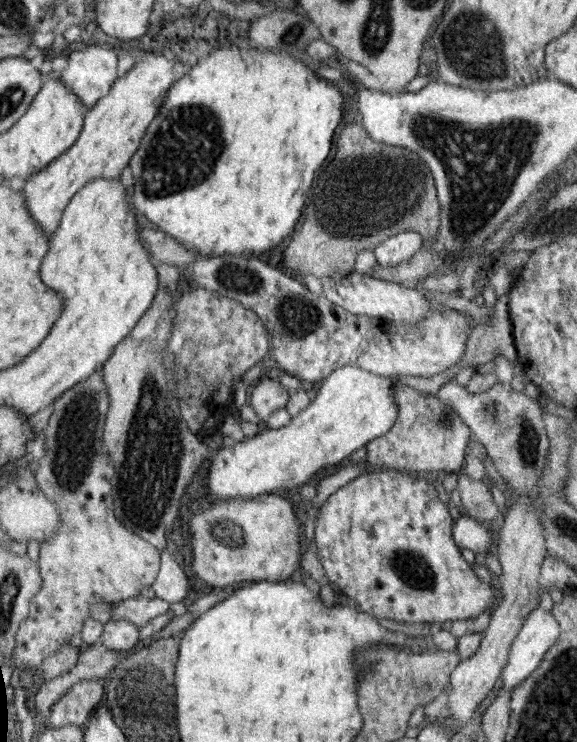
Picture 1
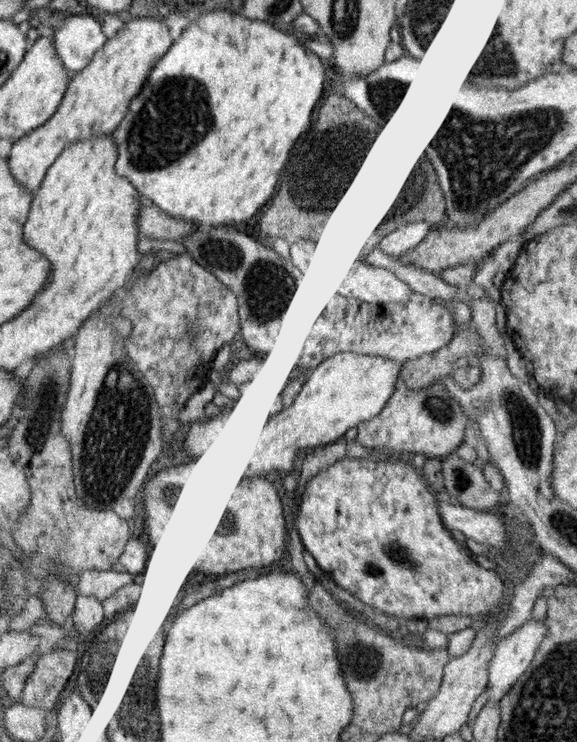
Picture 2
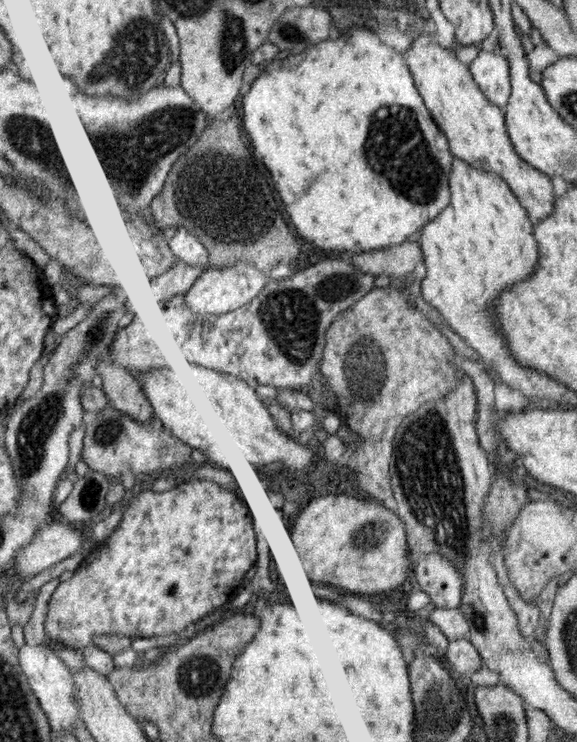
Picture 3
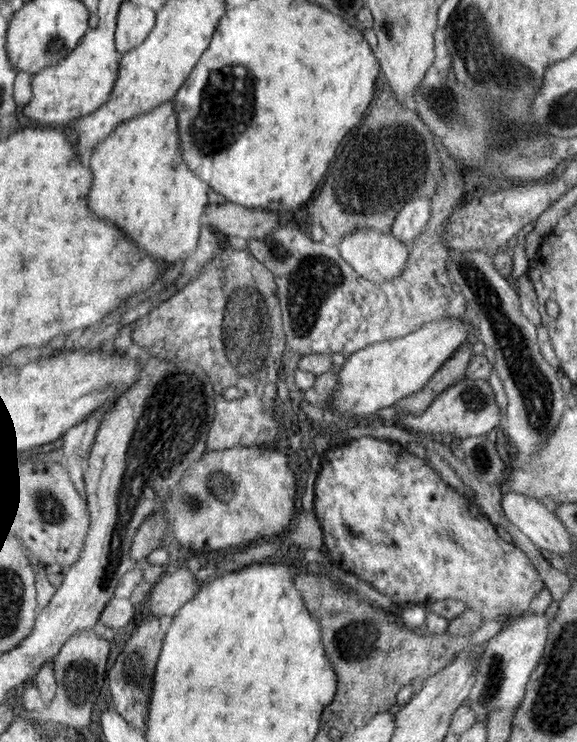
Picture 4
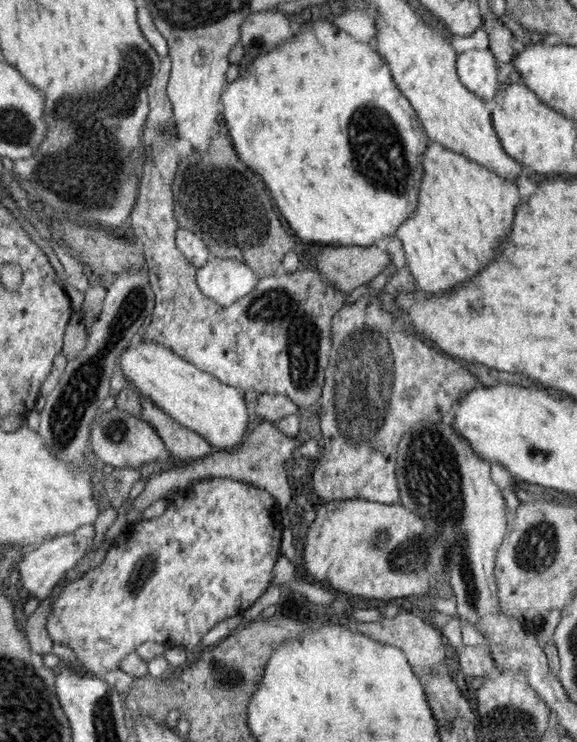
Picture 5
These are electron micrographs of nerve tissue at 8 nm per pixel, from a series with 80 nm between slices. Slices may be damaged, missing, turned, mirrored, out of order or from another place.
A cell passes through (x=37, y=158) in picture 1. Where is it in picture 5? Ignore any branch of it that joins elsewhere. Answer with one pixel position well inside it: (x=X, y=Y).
(x=531, y=135)

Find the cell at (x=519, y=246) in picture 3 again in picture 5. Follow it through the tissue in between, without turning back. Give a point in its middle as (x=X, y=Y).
(x=463, y=210)

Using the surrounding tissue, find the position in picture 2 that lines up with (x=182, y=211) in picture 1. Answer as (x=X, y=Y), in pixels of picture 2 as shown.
(x=165, y=186)

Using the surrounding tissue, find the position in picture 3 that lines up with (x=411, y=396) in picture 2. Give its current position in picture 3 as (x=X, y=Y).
(x=136, y=420)

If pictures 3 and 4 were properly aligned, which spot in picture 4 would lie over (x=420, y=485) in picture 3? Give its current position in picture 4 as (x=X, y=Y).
(x=182, y=437)

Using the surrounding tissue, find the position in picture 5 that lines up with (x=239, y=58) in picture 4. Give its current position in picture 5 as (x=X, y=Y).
(x=365, y=102)

